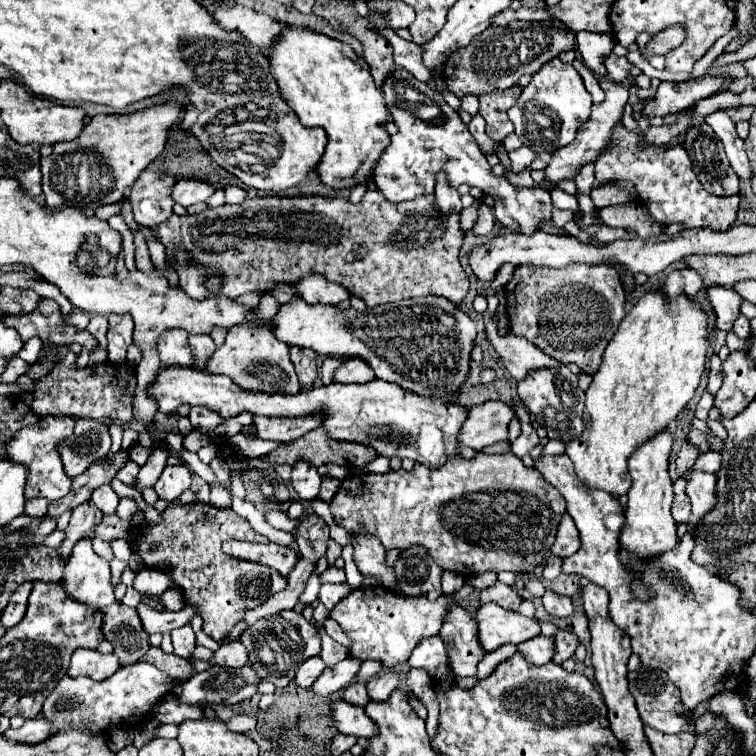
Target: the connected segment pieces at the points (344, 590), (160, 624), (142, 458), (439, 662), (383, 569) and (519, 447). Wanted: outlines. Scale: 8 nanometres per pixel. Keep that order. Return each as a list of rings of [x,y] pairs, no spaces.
[[[325,583],[325,585],[321,585],[317,599],[331,611],[331,609],[333,609],[343,597],[347,597],[349,593],[351,593],[351,587],[349,587],[347,583],[339,583],[339,585]]]
[[[139,603],[137,611],[139,611],[139,615],[143,619],[143,627],[147,629],[149,635],[151,633],[165,633],[175,627],[183,627],[195,615],[195,611],[191,611],[191,607],[187,607],[187,605],[181,611],[171,613],[171,611],[155,611],[147,603]]]
[[[131,445],[131,447],[127,449],[127,455],[129,455],[129,459],[135,461],[137,465],[143,465],[143,463],[147,461],[147,457],[149,457],[149,449],[145,449],[145,447],[141,447],[141,445]]]
[[[439,635],[423,639],[409,657],[409,667],[423,667],[429,671],[433,681],[441,681],[449,669],[449,659]]]
[[[355,535],[353,547],[355,547],[353,559],[363,575],[375,577],[379,585],[387,587],[397,595],[405,595],[397,587],[397,577],[393,567],[385,565],[385,547],[377,539],[371,539],[371,535]]]
[[[515,407],[515,413],[517,413],[519,421],[521,421],[521,435],[519,435],[517,441],[511,443],[511,451],[513,451],[517,457],[525,457],[535,445],[541,443],[541,439],[539,439],[537,431],[535,431],[531,419],[529,419],[527,409],[525,409],[525,407]]]

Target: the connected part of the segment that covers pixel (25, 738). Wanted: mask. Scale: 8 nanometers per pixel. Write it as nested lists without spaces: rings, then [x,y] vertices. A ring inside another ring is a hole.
[[[37,717],[31,721],[25,721],[21,729],[9,729],[7,737],[15,739],[19,743],[39,743],[51,735],[51,723],[45,717]]]

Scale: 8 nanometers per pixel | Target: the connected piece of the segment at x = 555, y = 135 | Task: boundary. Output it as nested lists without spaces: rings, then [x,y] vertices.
[[[553,59],[531,77],[531,83],[521,91],[517,103],[509,109],[509,119],[515,125],[515,133],[523,145],[533,147],[535,151],[555,151],[575,139],[577,129],[589,119],[589,113],[591,93],[585,89],[581,75],[573,65],[567,65],[561,59]]]

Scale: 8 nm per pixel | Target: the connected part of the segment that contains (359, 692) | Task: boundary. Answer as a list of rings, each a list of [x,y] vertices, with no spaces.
[[[351,683],[345,691],[343,691],[343,699],[351,705],[359,705],[365,707],[367,705],[367,691],[365,691],[365,683]]]

